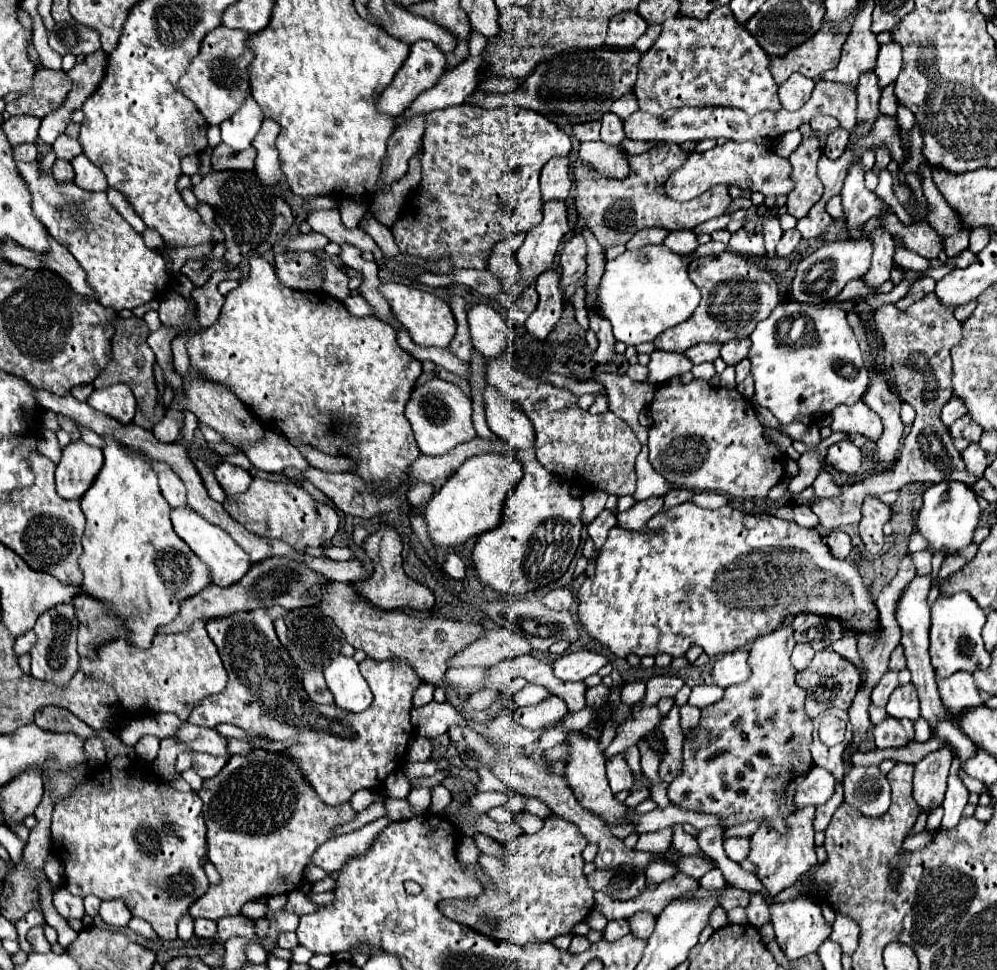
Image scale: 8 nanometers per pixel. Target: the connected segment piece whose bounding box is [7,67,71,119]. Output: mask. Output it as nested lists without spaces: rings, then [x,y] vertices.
[[[41,67],[35,73],[35,87],[27,95],[21,95],[17,101],[7,103],[7,113],[9,115],[33,115],[33,117],[43,119],[45,115],[57,111],[63,105],[69,91],[71,91],[71,79],[67,77],[65,71],[53,71],[53,69]]]

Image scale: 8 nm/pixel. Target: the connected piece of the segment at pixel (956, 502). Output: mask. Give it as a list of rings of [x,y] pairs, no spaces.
[[[943,481],[937,485],[931,485],[923,493],[923,509],[919,511],[917,527],[923,537],[929,539],[931,553],[937,553],[939,549],[945,549],[945,555],[951,555],[953,551],[965,547],[973,539],[973,531],[979,523],[979,503],[975,499],[975,493],[971,487],[959,481]]]

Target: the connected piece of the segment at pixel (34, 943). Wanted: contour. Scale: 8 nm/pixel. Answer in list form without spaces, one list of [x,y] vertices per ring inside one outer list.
[[[33,927],[33,929],[29,929],[26,939],[31,943],[31,947],[33,947],[35,953],[49,953],[49,951],[51,951],[51,945],[47,943],[47,939],[45,939],[41,927]]]

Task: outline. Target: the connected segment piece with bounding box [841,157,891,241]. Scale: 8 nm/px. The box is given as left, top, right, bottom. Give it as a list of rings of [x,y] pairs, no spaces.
[[[861,157],[853,161],[853,165],[847,169],[845,185],[841,189],[841,205],[845,213],[845,225],[849,239],[861,239],[863,237],[863,225],[875,217],[879,211],[891,211],[873,191],[867,191],[863,181],[865,169],[861,167]]]

